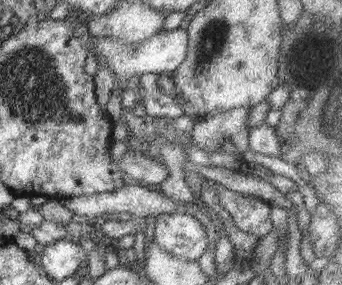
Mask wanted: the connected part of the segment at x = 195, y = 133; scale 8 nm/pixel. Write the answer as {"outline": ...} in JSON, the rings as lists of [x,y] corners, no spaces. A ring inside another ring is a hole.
{"outline":[[[244,106],[198,119],[189,130],[189,141],[210,154],[220,150],[222,141],[246,128],[249,112],[250,106]]]}

